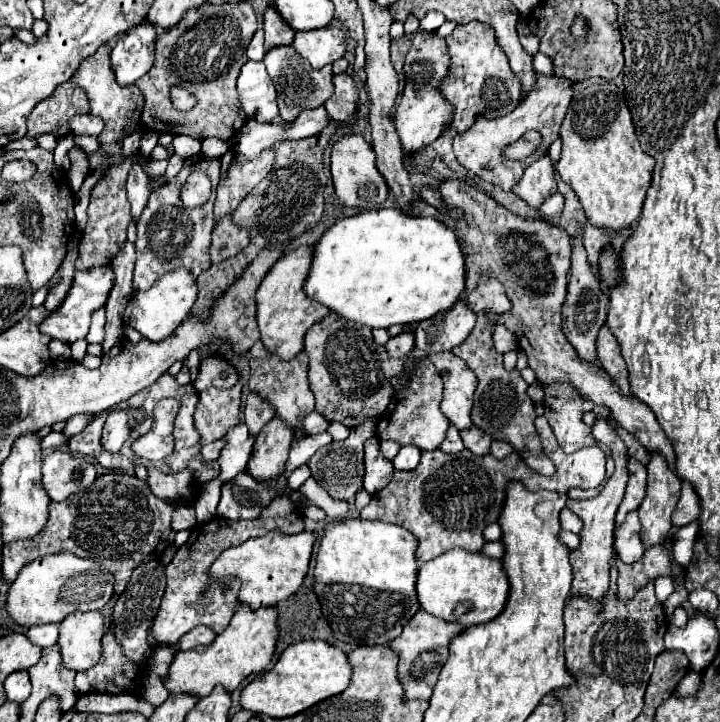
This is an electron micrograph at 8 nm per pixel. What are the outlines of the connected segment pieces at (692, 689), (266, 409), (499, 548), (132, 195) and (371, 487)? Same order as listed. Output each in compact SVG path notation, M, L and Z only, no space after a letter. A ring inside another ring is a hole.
M688 672L688 674L680 680L674 696L678 696L678 698L694 696L694 694L698 692L698 688L700 688L700 674L698 674L698 672Z
M250 392L246 398L244 408L244 422L250 428L250 434L256 436L264 424L268 424L274 416L274 406L268 404L264 398L258 396L258 392Z
M499 540L486 543L481 552L487 556L502 559L505 553L505 546Z
M132 168L130 170L126 188L128 188L128 202L132 204L132 218L134 218L134 222L140 220L140 214L146 208L148 198L152 194L152 190L148 188L148 180L150 178L144 174L142 168Z
M376 436L364 442L364 466L366 466L366 474L364 474L366 492L376 494L392 480L394 466L390 460L386 460L380 454L380 440Z

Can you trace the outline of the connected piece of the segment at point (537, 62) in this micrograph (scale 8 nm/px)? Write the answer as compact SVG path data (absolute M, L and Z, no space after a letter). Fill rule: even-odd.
M538 52L536 55L534 55L533 67L538 73L542 73L546 76L555 76L552 61L541 52Z

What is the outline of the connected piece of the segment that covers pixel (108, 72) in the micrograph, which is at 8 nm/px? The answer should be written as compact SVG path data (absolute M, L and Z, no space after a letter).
M102 44L90 58L82 60L78 72L72 76L72 82L76 86L80 86L82 90L86 90L88 98L90 98L90 114L94 116L102 116L102 120L106 122L106 128L102 130L102 134L98 136L102 140L102 146L98 152L90 154L90 170L98 170L106 164L108 156L116 156L116 162L122 162L120 158L120 148L122 148L122 136L124 136L124 126L134 124L136 120L140 120L140 110L144 106L144 96L140 92L140 88L136 84L130 86L120 86L116 82L114 70L112 70L112 62L110 62L110 52L112 48L108 44Z

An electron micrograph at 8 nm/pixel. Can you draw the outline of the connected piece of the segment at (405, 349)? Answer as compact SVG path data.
M402 332L396 338L390 338L390 342L386 344L390 356L406 360L410 356L410 352L414 350L414 334L410 336L410 332Z

